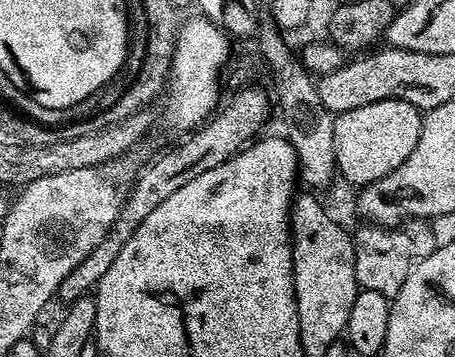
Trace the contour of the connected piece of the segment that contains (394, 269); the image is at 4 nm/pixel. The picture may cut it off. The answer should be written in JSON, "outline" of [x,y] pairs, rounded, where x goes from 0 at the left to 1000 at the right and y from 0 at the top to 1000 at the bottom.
{"outline":[[[901,613],[881,630],[796,630],[785,650],[776,650],[778,672],[778,739],[782,742],[782,787],[789,807],[798,815],[815,815],[818,821],[835,821],[846,838],[864,840],[866,826],[879,821],[879,810],[888,801],[888,787],[897,787],[897,765],[905,765],[905,754],[932,731],[941,720],[949,720],[949,709],[965,700],[958,686],[958,664],[949,664],[949,641],[943,622],[925,613]]]}

